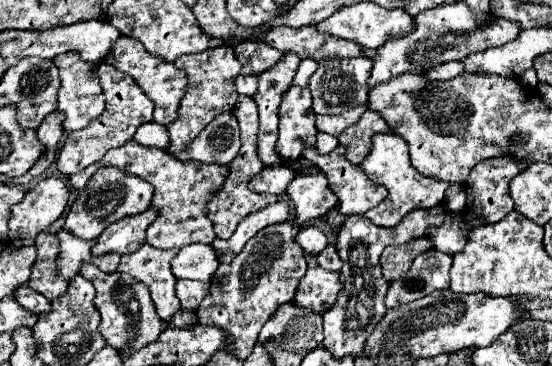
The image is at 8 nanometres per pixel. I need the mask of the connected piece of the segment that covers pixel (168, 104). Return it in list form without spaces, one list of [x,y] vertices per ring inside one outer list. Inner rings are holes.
[[[122,36],[118,40],[118,44],[112,48],[110,56],[106,56],[106,62],[112,62],[114,68],[118,68],[120,72],[126,72],[128,76],[134,78],[134,82],[144,90],[144,94],[156,104],[154,108],[154,120],[158,124],[170,124],[176,120],[176,112],[178,112],[178,104],[186,92],[186,72],[178,70],[174,66],[174,62],[168,62],[164,58],[152,56],[150,52],[146,52],[146,48],[142,48],[142,44],[138,44],[136,40],[130,40],[126,36]]]

